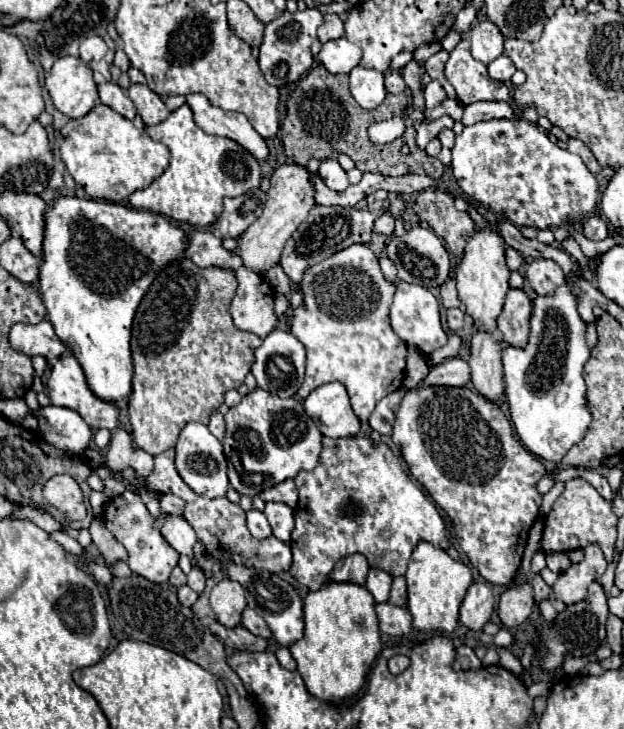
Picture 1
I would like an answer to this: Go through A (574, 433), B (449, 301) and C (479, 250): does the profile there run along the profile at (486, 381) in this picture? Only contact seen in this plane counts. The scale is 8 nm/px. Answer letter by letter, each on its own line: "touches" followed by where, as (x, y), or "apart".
A: touches (502, 369)
B: apart
C: touches (486, 332)

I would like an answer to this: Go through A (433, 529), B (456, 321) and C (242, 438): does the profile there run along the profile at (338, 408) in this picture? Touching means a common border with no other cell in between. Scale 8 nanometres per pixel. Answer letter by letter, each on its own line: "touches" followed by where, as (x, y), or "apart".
A: touches (339, 437)
B: apart
C: touches (310, 418)

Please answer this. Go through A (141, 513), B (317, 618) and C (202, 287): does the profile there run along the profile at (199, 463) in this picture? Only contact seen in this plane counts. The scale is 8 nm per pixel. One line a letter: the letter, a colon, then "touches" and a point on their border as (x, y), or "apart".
A: apart
B: apart
C: touches (184, 426)

